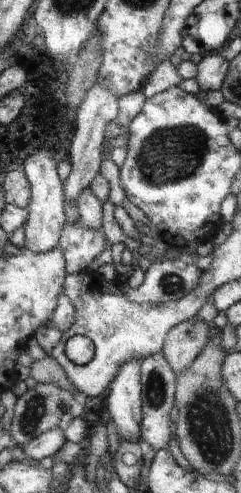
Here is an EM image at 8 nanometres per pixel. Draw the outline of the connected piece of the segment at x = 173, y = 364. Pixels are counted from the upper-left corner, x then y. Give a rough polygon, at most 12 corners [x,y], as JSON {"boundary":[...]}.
{"boundary":[[195,316],[168,330],[162,350],[175,377],[209,341]]}

